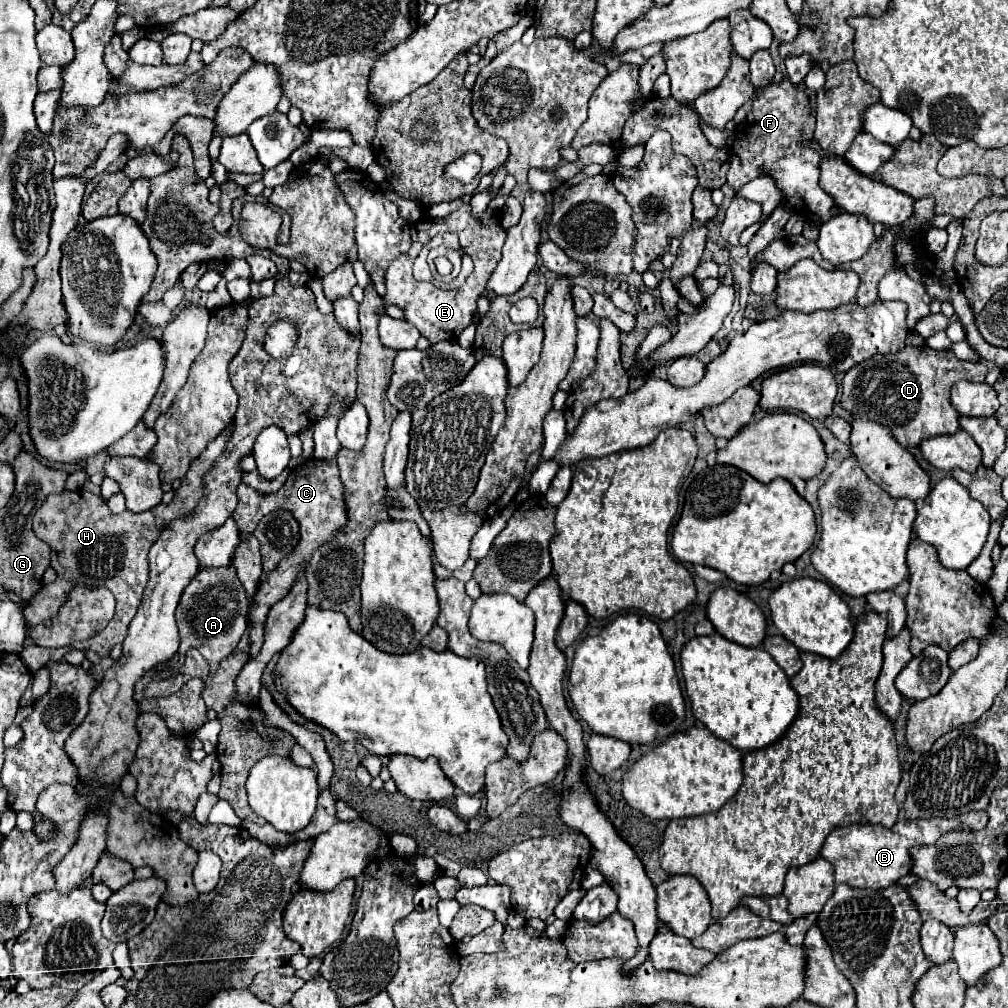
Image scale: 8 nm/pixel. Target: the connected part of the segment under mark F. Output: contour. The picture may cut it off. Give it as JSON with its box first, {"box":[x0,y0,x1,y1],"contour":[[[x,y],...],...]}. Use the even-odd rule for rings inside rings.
{"box":[727,77,835,225],"contour":[[[787,77],[781,83],[759,89],[753,99],[751,111],[735,129],[727,183],[735,189],[769,171],[769,175],[777,181],[777,187],[781,187],[787,205],[811,223],[823,225],[833,217],[831,209],[835,201],[819,187],[819,153],[813,151],[809,143],[805,143],[811,141],[813,129],[815,91],[807,89],[803,83],[791,83]]]}

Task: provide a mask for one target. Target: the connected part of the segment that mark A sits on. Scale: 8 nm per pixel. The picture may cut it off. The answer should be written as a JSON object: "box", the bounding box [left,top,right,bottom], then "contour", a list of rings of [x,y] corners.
{"box":[175,567,249,675],"contour":[[[219,567],[219,569],[203,569],[199,571],[193,581],[185,587],[181,601],[175,611],[175,619],[179,625],[179,653],[187,653],[189,647],[197,647],[199,653],[207,659],[211,675],[217,671],[221,659],[229,657],[243,633],[247,631],[247,611],[249,611],[249,597],[237,579],[235,567]]]}

